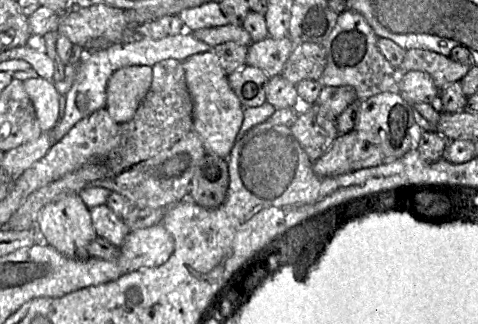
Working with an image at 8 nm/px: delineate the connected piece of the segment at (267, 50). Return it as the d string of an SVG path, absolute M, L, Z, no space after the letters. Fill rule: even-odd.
M268 35L248 45L246 64L260 68L269 77L280 75L294 47L289 36L274 39Z

